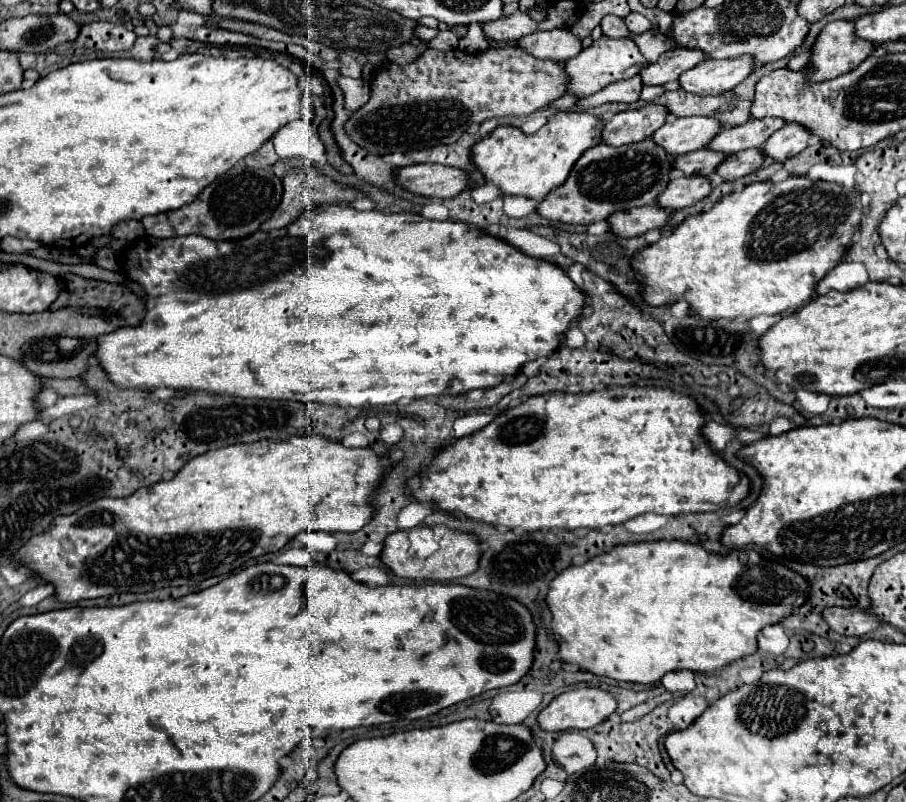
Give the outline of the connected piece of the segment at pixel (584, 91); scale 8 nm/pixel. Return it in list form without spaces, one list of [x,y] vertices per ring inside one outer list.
[[[603,35],[601,39],[593,41],[587,49],[583,49],[577,57],[573,57],[565,63],[565,71],[571,77],[569,93],[575,93],[579,99],[589,97],[615,81],[631,79],[631,77],[639,75],[641,69],[645,69],[647,65],[649,65],[647,59],[641,55],[641,51],[633,39],[627,39],[627,37],[613,39],[613,37]]]

